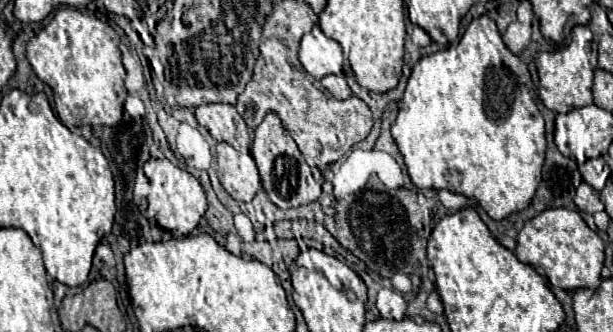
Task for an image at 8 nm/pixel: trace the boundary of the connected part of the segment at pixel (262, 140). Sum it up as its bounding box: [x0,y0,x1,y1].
[251,112,323,208]

